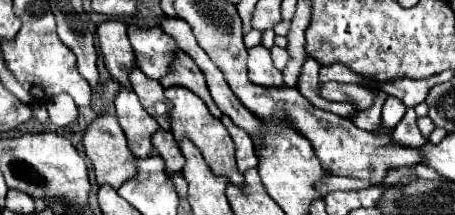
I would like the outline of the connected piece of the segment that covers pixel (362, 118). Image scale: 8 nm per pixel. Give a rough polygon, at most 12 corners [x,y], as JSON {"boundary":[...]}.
{"boundary":[[378,91],[378,99],[366,111],[358,111],[352,123],[366,131],[380,125],[386,93]]}

